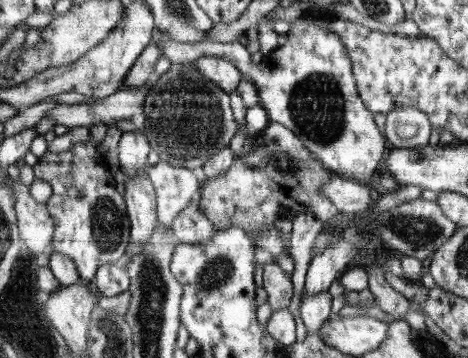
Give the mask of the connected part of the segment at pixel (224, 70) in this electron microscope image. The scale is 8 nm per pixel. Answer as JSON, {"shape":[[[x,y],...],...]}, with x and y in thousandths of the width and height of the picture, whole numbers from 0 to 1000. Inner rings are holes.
{"shape":[[[438,154],[421,165],[417,190],[451,229],[459,229],[472,251],[487,265],[504,257],[511,229],[517,221],[517,207],[498,176],[468,159],[451,159]]]}

